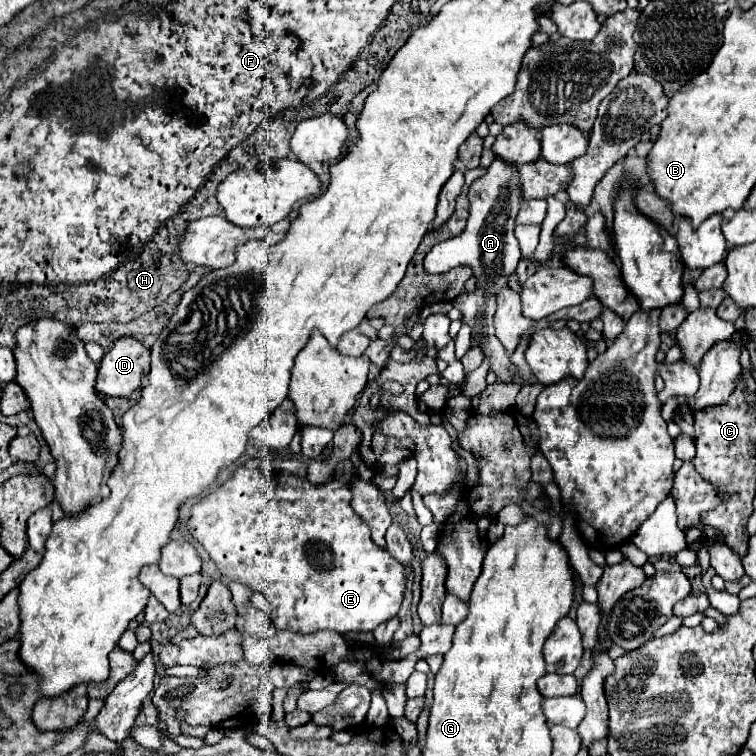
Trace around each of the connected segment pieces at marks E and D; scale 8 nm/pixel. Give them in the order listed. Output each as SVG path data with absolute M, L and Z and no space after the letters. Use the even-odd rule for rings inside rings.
M238 466L234 476L226 480L216 492L202 498L198 504L192 506L192 516L188 520L190 534L208 550L210 558L216 562L222 576L228 580L238 580L246 586L250 586L254 592L262 592L270 606L272 606L272 624L276 630L290 630L300 634L312 634L318 630L336 630L340 634L352 634L352 632L372 632L378 624L388 622L390 618L398 616L398 610L404 600L406 592L406 572L404 566L398 564L384 548L378 548L370 540L370 528L360 520L360 516L350 506L350 480L332 478L326 484L312 486L306 478L296 478L292 474L278 474L278 476L266 476L262 470L248 470L246 466Z
M118 338L104 354L96 390L104 396L130 396L150 372L150 350L136 338Z

